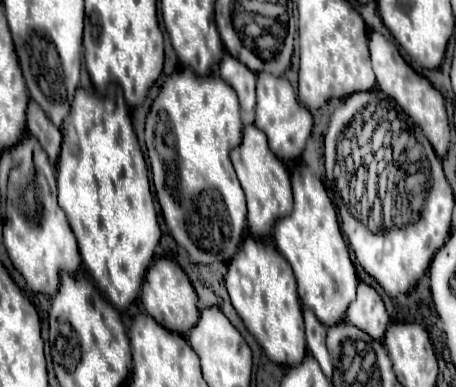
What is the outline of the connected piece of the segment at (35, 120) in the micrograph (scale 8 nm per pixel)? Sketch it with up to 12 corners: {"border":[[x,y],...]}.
{"border":[[34,100],[28,104],[28,132],[40,140],[52,164],[62,134]]}

